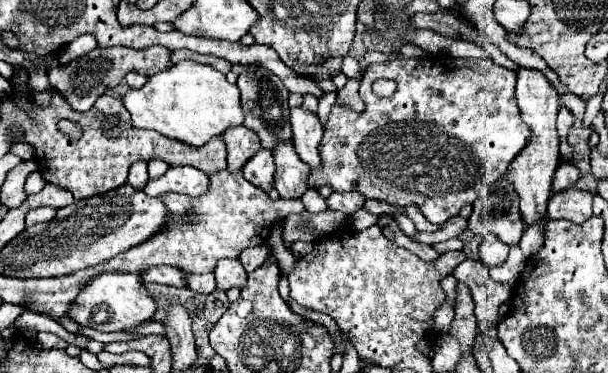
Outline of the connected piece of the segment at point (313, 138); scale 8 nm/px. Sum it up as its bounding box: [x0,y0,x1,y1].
[291,107,323,169]

